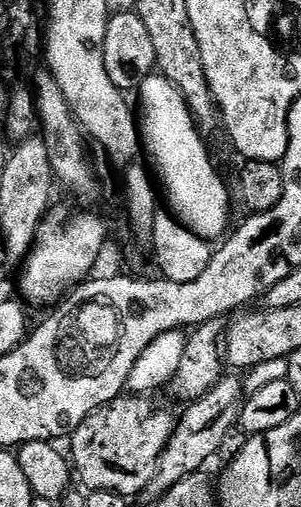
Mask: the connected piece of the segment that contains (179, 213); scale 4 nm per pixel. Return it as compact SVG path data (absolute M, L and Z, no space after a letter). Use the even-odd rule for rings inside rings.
M156 72L140 84L137 97L137 130L141 135L141 146L144 151L147 149L146 157L153 163L162 193L163 190L167 193L170 213L196 236L206 240L222 239L232 225L233 194L231 196L227 191L227 186L207 151L208 139L199 133L195 117L185 104L185 96L181 96L177 87Z

